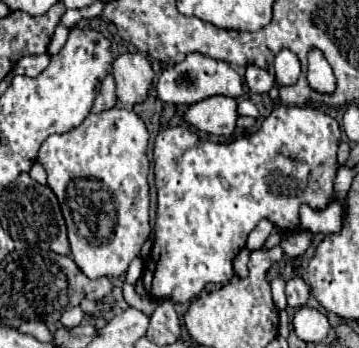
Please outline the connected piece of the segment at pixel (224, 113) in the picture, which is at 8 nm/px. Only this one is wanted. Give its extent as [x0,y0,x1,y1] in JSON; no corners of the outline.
[184,95,236,135]

